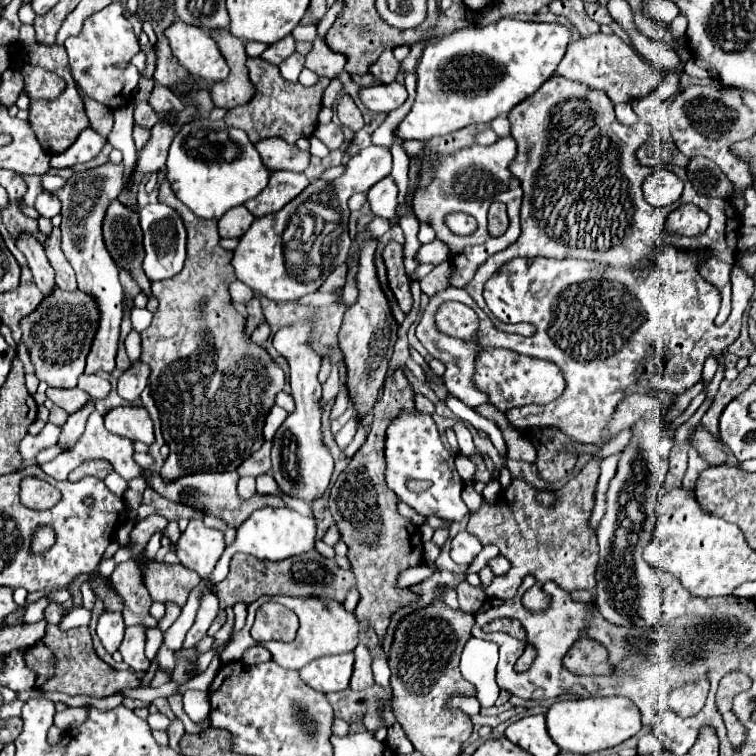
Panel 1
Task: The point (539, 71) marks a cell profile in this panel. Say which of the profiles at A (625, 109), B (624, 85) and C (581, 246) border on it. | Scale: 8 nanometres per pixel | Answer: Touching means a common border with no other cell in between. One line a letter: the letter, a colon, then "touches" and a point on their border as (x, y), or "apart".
A: apart
B: touches (562, 57)
C: touches (529, 96)

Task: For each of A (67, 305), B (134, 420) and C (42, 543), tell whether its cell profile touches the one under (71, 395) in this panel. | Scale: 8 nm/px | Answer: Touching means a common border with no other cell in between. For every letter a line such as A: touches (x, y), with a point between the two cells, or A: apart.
A: touches (63, 387)
B: apart
C: apart

